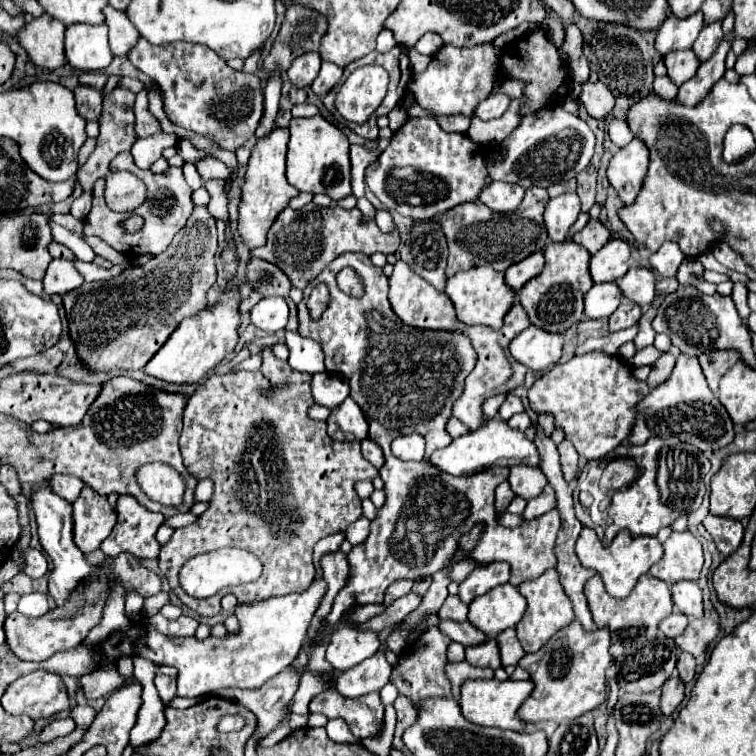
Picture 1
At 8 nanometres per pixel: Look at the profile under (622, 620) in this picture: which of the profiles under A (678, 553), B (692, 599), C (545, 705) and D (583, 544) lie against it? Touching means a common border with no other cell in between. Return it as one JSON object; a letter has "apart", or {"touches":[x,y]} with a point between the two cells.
{"A":{"touches":[659,579]},"B":{"touches":[671,597]},"C":{"touches":[608,632]},"D":{"touches":[612,595]}}

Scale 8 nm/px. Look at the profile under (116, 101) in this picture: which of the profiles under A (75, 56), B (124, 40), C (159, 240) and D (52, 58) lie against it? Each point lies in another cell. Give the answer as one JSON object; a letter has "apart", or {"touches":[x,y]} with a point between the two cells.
{"A":"apart","B":"apart","C":{"touches":[114,157]},"D":"apart"}

